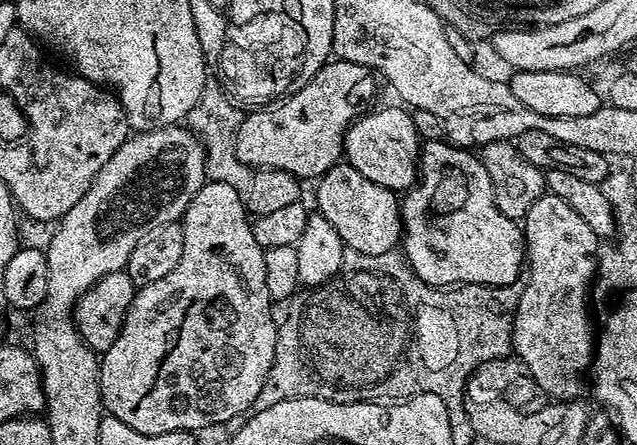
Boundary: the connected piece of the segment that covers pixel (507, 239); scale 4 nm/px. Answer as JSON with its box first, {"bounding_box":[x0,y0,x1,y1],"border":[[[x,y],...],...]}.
{"bounding_box":[400,141,526,288],"border":[[[423,141],[420,146],[420,177],[401,195],[402,237],[400,250],[414,274],[430,286],[449,288],[463,284],[514,286],[523,277],[526,262],[524,230],[515,219],[496,208],[492,180],[484,172],[477,153],[449,141]]]}

